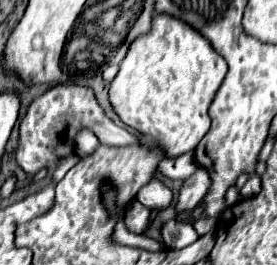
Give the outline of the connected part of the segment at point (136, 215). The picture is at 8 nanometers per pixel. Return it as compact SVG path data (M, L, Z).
M131 201L125 211L125 225L131 233L143 235L149 229L149 209L139 201Z

